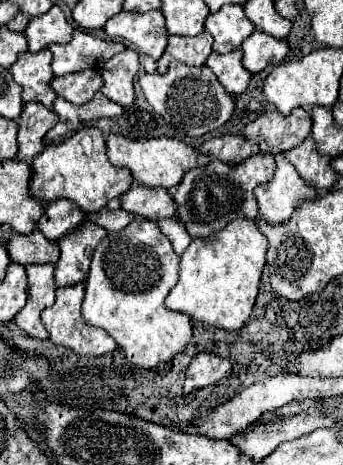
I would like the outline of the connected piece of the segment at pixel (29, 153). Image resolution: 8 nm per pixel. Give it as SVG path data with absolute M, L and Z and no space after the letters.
M26 103L20 115L18 131L18 155L20 161L30 161L42 151L44 135L56 125L58 115L42 103Z

